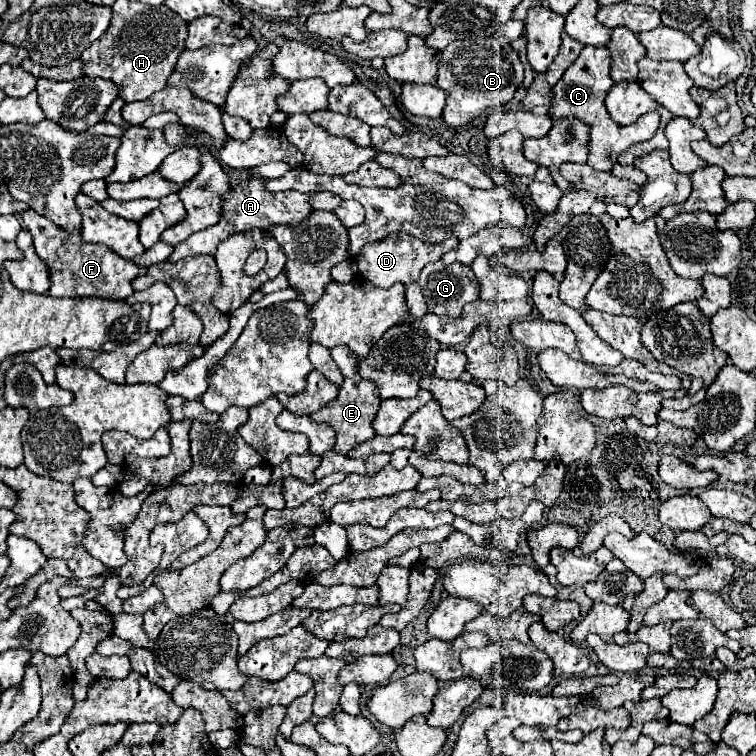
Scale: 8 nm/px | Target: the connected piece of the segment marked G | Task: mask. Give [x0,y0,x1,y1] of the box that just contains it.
[418,261,480,317]

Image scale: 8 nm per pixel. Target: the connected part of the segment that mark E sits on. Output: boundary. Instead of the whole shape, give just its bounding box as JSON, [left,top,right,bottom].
[310,345,380,455]

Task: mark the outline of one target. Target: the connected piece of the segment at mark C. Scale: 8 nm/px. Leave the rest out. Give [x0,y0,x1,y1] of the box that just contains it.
[550,45,660,171]

